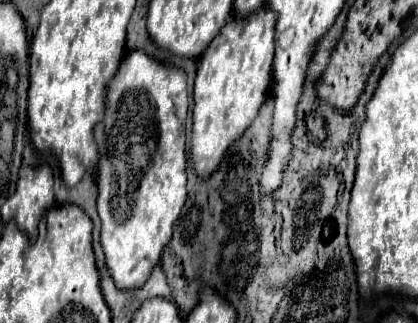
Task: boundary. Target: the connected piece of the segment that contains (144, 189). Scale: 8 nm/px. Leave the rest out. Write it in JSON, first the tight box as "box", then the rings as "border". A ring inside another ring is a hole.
{"box":[95,51,187,291],"border":[[[143,51],[127,53],[121,61],[115,79],[109,85],[105,119],[95,125],[95,141],[99,145],[97,167],[97,211],[101,217],[101,245],[105,251],[105,263],[109,273],[113,271],[115,287],[121,291],[141,287],[153,267],[161,259],[163,247],[169,243],[175,219],[187,199],[187,175],[185,175],[185,119],[187,119],[187,87],[185,71],[179,67],[161,65]]]}

